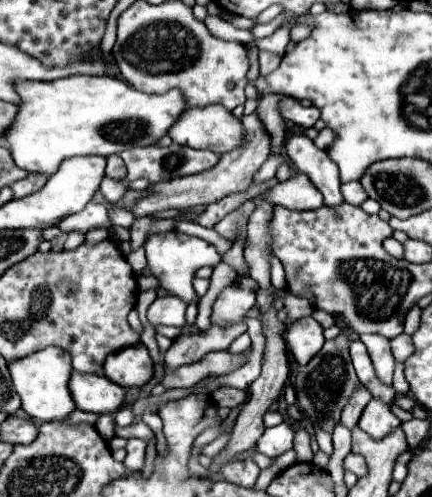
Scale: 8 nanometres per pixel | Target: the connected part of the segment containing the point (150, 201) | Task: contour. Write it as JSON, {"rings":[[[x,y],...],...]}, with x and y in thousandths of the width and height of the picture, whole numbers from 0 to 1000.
{"rings":[[[588,231],[560,235],[565,247],[565,288],[551,300],[537,300],[528,308],[519,308],[505,324],[505,332],[486,344],[458,348],[458,352],[440,352],[440,356],[412,356],[412,360],[394,360],[394,364],[375,364],[361,368],[352,376],[343,376],[343,392],[315,400],[315,408],[306,412],[306,433],[315,441],[324,437],[347,437],[366,425],[384,425],[384,421],[440,421],[454,412],[472,412],[472,408],[495,408],[505,400],[514,400],[519,392],[546,388],[546,384],[569,384],[583,352],[597,344],[597,336],[616,324],[620,308],[616,308],[616,272],[606,272],[606,256],[597,256],[597,239],[588,239]]]}

